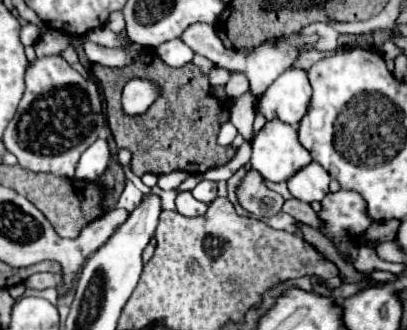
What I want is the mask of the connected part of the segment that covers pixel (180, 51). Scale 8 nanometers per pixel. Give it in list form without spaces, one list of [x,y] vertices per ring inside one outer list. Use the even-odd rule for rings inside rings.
[[[172,39],[162,43],[162,47],[156,47],[156,55],[168,67],[184,67],[194,59],[194,51],[188,45],[184,45],[180,39]]]

